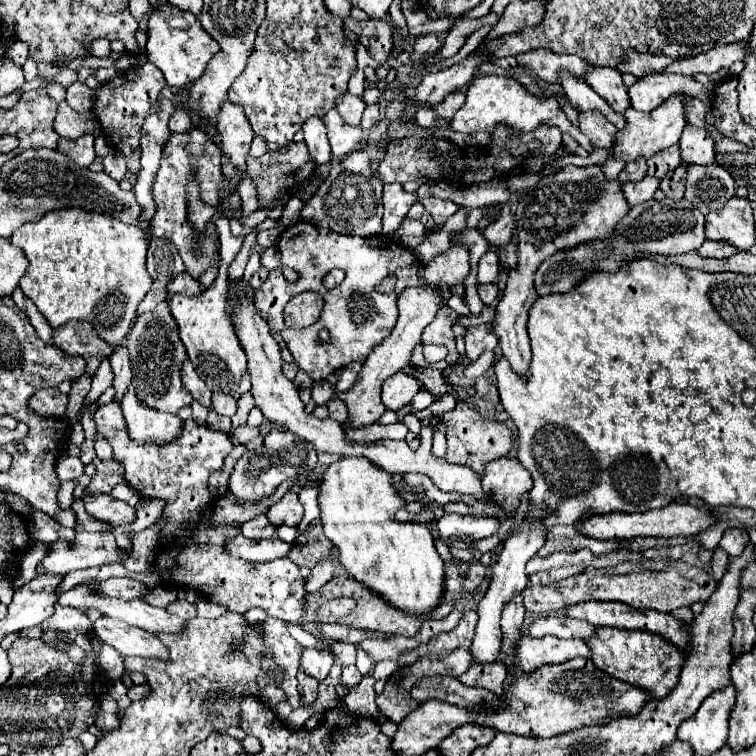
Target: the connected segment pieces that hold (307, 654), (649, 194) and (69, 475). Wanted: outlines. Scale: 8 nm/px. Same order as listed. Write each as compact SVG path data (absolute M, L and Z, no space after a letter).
M304 649L300 667L302 667L308 675L316 677L318 681L322 681L322 679L328 677L328 673L330 673L330 669L332 669L332 663L334 663L334 657L332 657L332 653L330 653L328 649L324 649L324 651Z
M644 177L642 181L636 181L636 183L624 183L624 195L628 199L630 205L640 205L648 199L654 197L654 191L660 187L660 179L654 179L654 177Z
M60 457L56 461L56 475L60 481L74 481L84 473L84 465L78 457Z

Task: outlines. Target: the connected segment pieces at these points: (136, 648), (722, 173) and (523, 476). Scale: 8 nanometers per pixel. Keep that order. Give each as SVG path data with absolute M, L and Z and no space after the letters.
M100 617L94 623L92 633L102 641L112 645L120 655L138 655L138 657L158 657L168 659L166 647L148 631L142 631L134 625L122 623L118 619Z
M686 165L686 201L694 203L704 215L724 207L734 195L736 187L726 169L720 165Z
M502 457L488 463L482 487L490 505L504 511L518 509L524 495L532 489L532 475L518 463L516 457Z

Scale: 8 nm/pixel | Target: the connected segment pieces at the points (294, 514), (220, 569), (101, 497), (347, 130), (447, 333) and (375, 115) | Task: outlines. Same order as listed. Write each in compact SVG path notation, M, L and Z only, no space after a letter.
M288 491L278 503L274 503L270 509L268 509L268 519L272 525L290 525L290 527L298 527L298 523L302 521L304 517L304 507L300 505L298 501L298 495Z
M116 399L100 405L94 413L94 421L98 431L110 441L114 459L124 465L124 479L138 491L138 495L146 501L160 499L166 503L162 511L162 519L166 521L160 529L160 539L168 541L156 555L156 569L168 569L170 573L170 579L164 581L166 585L176 587L184 581L210 603L218 603L228 611L246 615L252 607L258 607L268 617L302 625L300 619L306 615L308 593L298 565L288 557L264 563L250 563L234 557L226 549L226 541L240 533L240 523L210 523L214 497L208 489L208 479L222 469L226 455L234 447L226 433L216 431L210 425L198 425L194 419L186 419L182 421L182 431L172 441L138 443L128 435L128 425Z
M108 493L84 495L84 507L92 517L96 517L100 521L110 521L112 525L132 523L136 519L136 509L134 507L130 507L124 501L114 499Z
M332 109L324 115L324 123L328 127L328 139L332 145L332 159L338 161L344 155L350 155L362 145L362 129L360 127L350 127L346 125L338 111Z
M440 307L436 319L428 325L428 345L444 345L448 347L448 357L444 361L438 363L428 363L428 361L412 361L414 367L438 367L444 369L448 365L452 365L460 355L456 351L456 343L454 343L454 333L452 333L452 323L456 321L456 313L450 307Z
M366 105L364 115L362 115L362 129L370 129L378 123L380 119L380 107L378 105Z

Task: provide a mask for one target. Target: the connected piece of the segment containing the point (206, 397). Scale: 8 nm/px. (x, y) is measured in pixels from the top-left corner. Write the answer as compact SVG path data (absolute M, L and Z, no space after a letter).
M186 359L182 365L180 365L180 377L182 377L182 383L184 387L192 393L192 397L202 403L206 409L210 409L210 389L206 387L206 383L198 377L198 373L194 371L194 365L190 363L190 359Z

